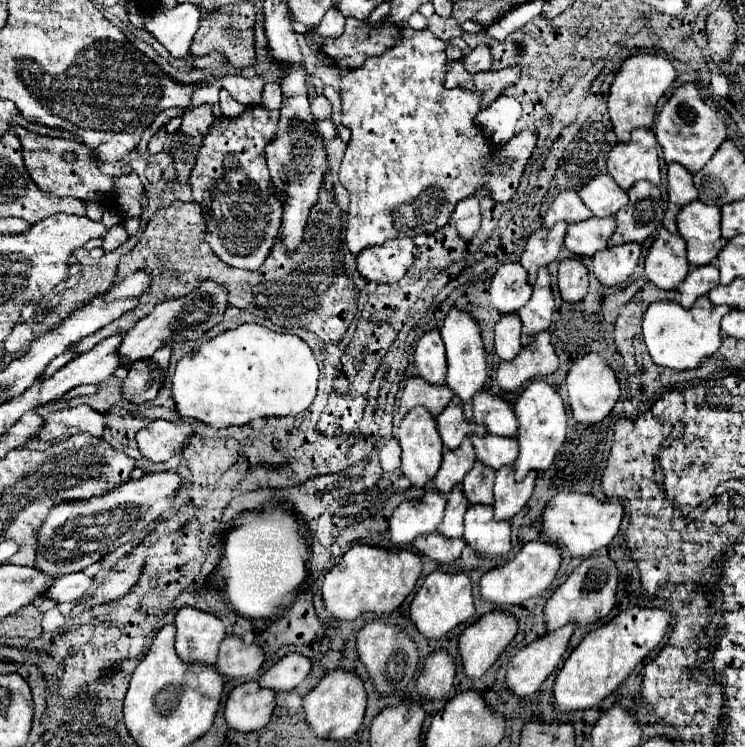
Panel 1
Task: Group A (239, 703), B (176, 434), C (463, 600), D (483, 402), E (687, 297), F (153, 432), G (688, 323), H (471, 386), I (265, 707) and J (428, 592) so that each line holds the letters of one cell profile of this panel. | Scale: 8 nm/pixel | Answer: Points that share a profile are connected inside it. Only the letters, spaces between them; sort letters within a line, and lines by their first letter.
A I
B F
C J
D
E
G
H

